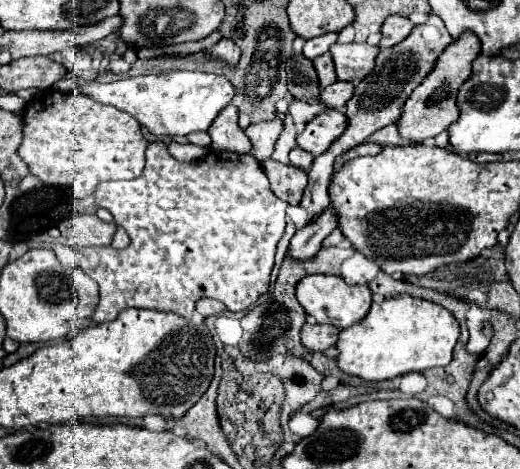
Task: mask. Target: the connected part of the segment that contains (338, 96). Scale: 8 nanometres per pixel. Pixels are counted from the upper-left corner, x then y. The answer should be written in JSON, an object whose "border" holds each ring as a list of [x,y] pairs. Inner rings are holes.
{"border":[[[339,80],[333,86],[327,86],[325,92],[321,92],[321,100],[329,108],[339,108],[339,106],[345,106],[351,100],[353,90],[355,90],[353,82],[341,82]]]}

